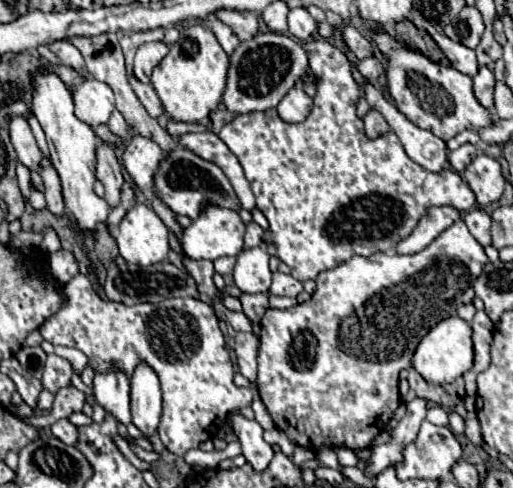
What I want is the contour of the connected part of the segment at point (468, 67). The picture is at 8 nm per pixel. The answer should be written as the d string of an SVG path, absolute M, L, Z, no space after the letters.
M436 33L434 35L434 41L438 43L438 47L442 49L442 53L452 63L454 69L458 69L460 73L466 73L470 77L476 75L478 61L476 61L476 53L472 49L464 47L462 43L456 43L456 41L448 39L444 33Z

